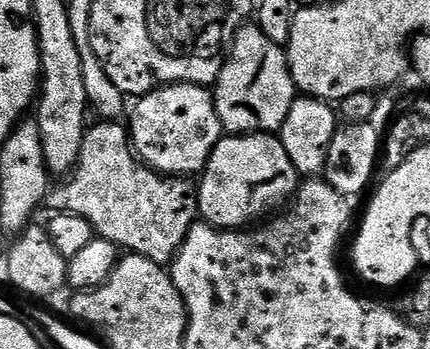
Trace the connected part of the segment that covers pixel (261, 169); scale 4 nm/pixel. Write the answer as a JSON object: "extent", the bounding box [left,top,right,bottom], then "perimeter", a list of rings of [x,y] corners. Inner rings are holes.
{"extent":[199,132,298,230],"perimeter":[[[267,132],[221,135],[218,146],[214,146],[208,165],[205,166],[199,180],[199,215],[214,228],[233,230],[244,230],[255,225],[259,221],[256,219],[266,215],[275,204],[283,205],[289,198],[295,197],[298,187],[298,173],[294,162],[290,162],[290,154],[286,154],[286,146],[282,146],[279,135]]]}

